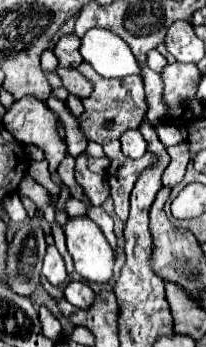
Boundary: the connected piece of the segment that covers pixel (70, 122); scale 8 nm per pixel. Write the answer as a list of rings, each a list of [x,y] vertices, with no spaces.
[[[51,93],[48,98],[48,106],[59,115],[59,118],[63,122],[66,132],[66,143],[68,153],[77,158],[79,154],[86,151],[88,141],[79,126],[77,118],[65,108],[63,102],[57,100],[57,98]]]

